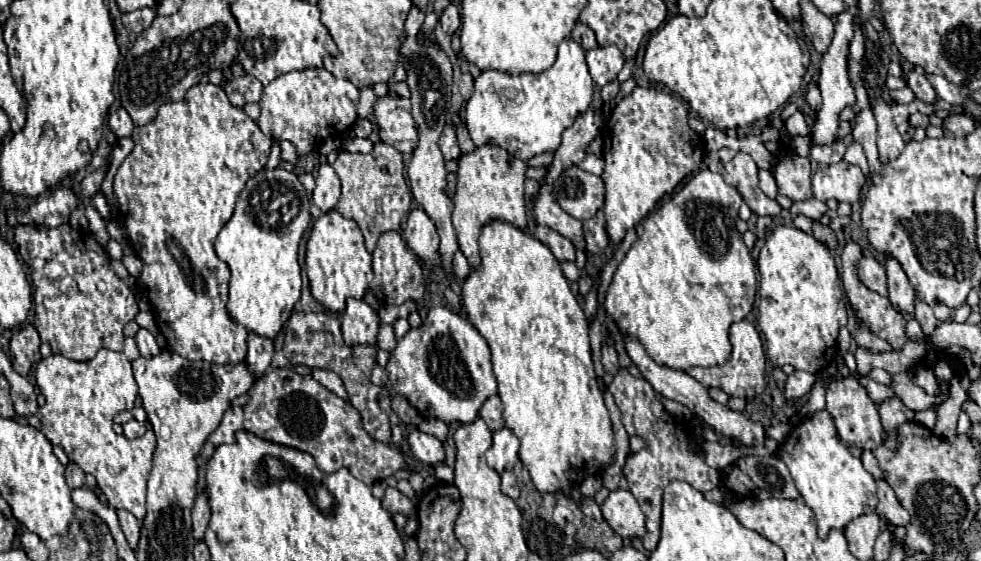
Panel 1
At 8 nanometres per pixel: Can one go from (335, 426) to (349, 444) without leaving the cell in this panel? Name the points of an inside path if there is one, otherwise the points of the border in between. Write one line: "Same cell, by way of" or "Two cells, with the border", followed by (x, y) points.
Same cell, by way of (343, 435)

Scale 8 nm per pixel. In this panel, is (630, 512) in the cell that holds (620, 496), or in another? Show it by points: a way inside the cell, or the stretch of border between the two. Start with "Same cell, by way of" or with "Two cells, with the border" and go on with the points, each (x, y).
Same cell, by way of (633, 506)

